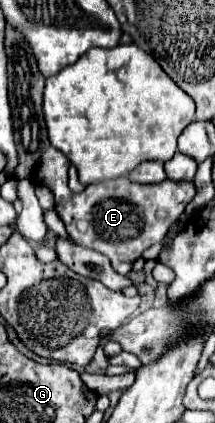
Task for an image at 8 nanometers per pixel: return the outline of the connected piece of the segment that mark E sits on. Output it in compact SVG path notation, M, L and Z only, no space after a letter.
M48 147L42 153L40 163L34 169L34 181L48 187L56 199L56 213L64 221L70 237L88 249L106 255L120 275L132 271L132 263L154 243L160 243L168 229L184 213L184 207L194 199L196 187L192 181L170 181L140 185L126 177L92 183L82 193L68 189L68 167L70 161L58 149Z

